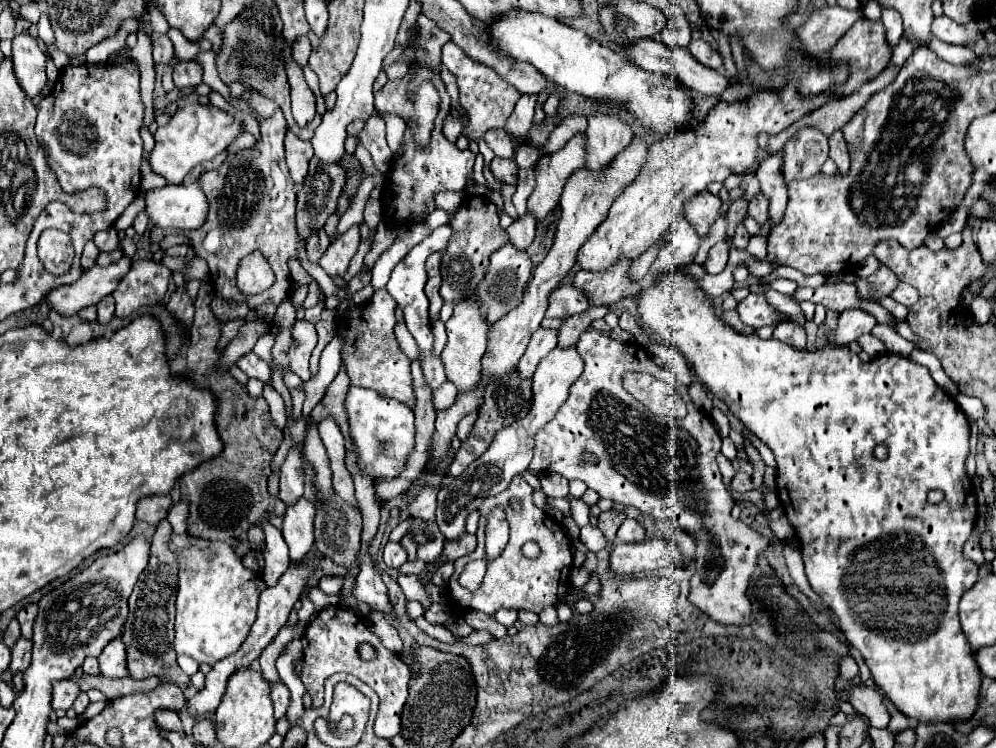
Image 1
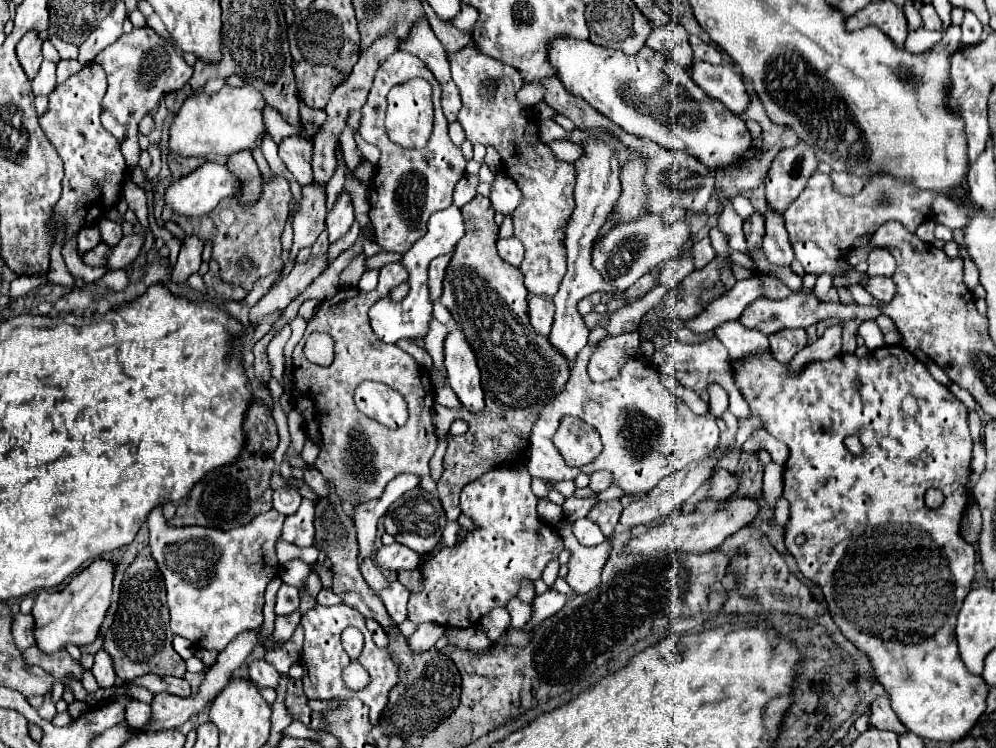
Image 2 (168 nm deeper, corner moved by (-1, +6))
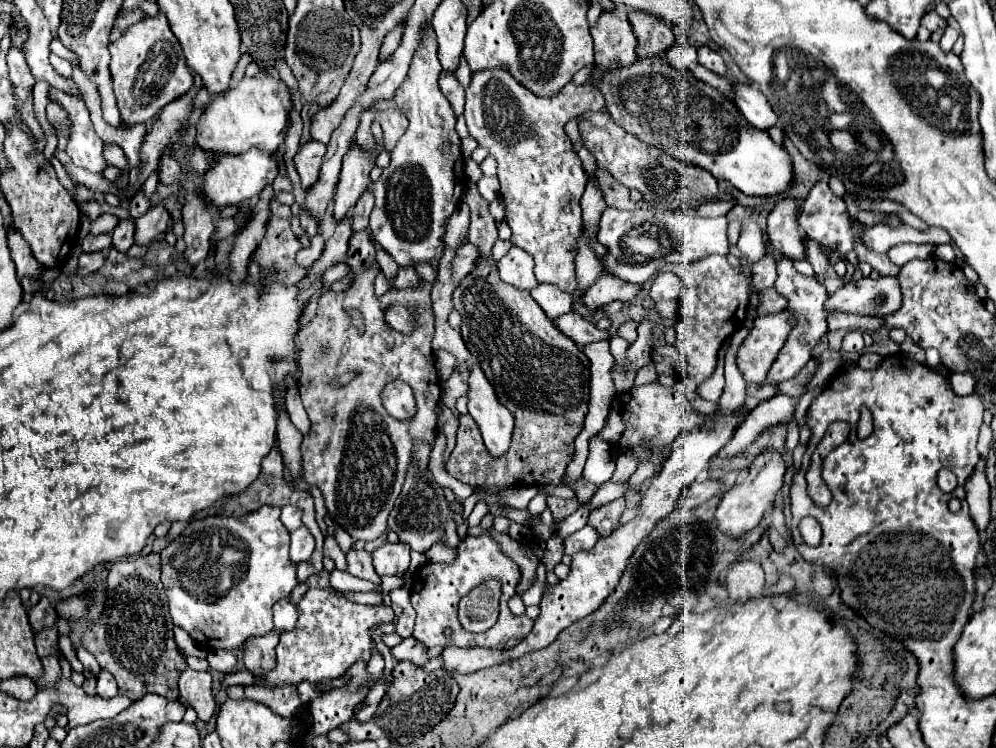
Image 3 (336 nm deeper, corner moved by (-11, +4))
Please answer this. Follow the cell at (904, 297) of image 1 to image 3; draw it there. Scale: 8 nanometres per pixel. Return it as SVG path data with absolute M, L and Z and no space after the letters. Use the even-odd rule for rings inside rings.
M858 278L850 280L838 292L834 292L824 308L836 308L840 312L852 312L862 316L884 316L896 312L902 304L902 292L896 278L878 280L872 278Z

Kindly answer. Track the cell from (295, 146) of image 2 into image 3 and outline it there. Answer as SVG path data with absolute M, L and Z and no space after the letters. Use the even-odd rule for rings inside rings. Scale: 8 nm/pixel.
M308 140L298 148L298 152L294 156L294 166L300 174L304 190L308 190L318 180L324 154L326 154L326 146L320 144L318 140Z

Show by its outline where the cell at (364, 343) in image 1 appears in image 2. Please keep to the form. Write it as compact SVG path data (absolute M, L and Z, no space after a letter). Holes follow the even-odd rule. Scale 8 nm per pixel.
M398 262L388 264L380 270L380 282L372 292L364 292L360 288L340 288L334 298L326 298L316 308L316 314L308 322L304 338L294 348L292 396L296 402L296 410L304 418L306 434L318 444L320 454L314 464L306 464L300 456L294 456L290 464L300 470L306 470L310 466L316 468L326 478L326 482L334 486L338 500L344 504L344 508L348 508L350 516L350 510L364 500L380 498L386 484L404 472L418 474L422 478L420 486L424 490L436 490L436 482L430 478L428 468L428 462L438 444L432 424L434 394L429 371L425 372L410 354L400 350L396 344L384 344L382 340L378 340L368 320L368 308L382 296L388 296L394 286L400 286L406 280L408 272ZM314 330L332 334L336 342L336 356L332 366L328 368L310 364L302 352L306 338ZM364 380L388 384L390 388L396 388L404 394L410 418L402 428L390 430L378 422L368 422L368 418L354 406L354 390Z

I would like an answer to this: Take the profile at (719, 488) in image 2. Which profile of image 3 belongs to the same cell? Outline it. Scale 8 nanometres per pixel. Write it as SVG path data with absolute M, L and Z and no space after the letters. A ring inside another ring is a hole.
M704 480L704 482L692 482L680 496L680 504L678 508L684 508L684 510L692 510L694 506L700 506L704 504L706 500L710 500L712 496L720 494L722 484L720 480Z

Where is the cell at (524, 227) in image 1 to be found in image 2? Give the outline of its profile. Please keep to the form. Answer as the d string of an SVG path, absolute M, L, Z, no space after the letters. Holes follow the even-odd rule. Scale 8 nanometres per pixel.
M506 238L506 240L498 240L498 254L504 262L508 262L514 268L520 268L522 260L524 260L524 246L522 242L518 242L516 238Z

